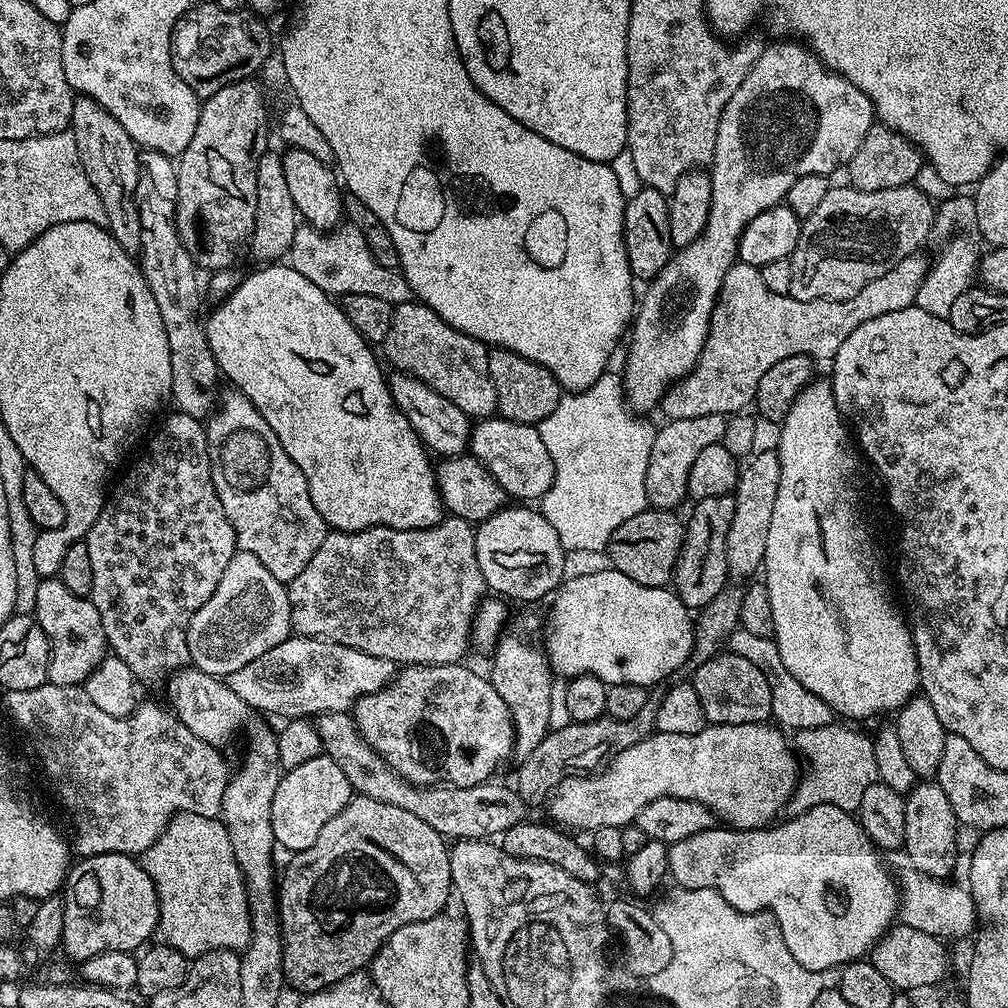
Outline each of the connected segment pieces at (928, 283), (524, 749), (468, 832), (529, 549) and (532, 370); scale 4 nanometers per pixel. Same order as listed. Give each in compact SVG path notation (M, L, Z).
M960 194L946 199L943 203L940 202L937 217L941 221L946 219L955 221L955 235L948 248L937 258L936 262L934 260L931 263L928 274L922 282L922 286L919 287L915 305L926 310L927 313L934 314L935 317L947 319L952 303L975 281L984 243L978 225L976 199L973 195Z
M532 612L524 613L519 620L513 619L510 628L505 631L496 642L496 647L491 653L492 672L490 679L494 690L502 694L502 702L510 710L510 718L514 726L516 743L514 756L517 761L526 760L534 752L535 747L542 742L551 731L550 722L550 688L554 679L554 673L548 660L547 653L526 640L524 636L532 635L538 628L539 618Z
M323 712L315 717L314 723L318 730L318 738L324 743L323 755L328 756L346 774L346 782L350 782L353 793L374 798L378 802L390 802L390 806L402 806L402 810L410 810L417 818L422 818L426 826L438 830L438 834L449 841L457 840L488 840L503 837L506 830L515 824L523 824L526 819L526 805L515 787L497 782L485 782L474 786L454 786L453 784L434 784L421 786L412 784L406 778L399 776L376 751L362 738L355 719L348 712Z
M505 506L501 512L496 512L486 518L481 524L475 525L476 553L478 566L482 570L482 578L489 589L492 588L497 597L505 601L540 600L543 596L551 597L559 589L565 579L564 559L566 553L562 542L558 542L558 534L554 526L545 518L543 511L536 512L532 506Z
M492 348L488 353L490 362L490 378L496 391L496 412L499 419L523 424L539 425L558 406L562 389L560 383L552 377L550 370L538 366L538 362L530 362L530 358L522 358L522 354L514 354L514 350Z

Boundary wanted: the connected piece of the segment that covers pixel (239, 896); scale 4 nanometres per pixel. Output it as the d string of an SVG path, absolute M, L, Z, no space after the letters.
M179 812L154 846L144 851L142 863L158 894L160 917L156 931L163 943L189 958L219 948L247 949L252 937L248 887L244 885L244 875L234 858L234 846L230 846L223 820Z

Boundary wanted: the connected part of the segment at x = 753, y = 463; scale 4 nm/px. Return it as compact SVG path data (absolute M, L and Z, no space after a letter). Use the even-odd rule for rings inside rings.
M758 452L743 461L734 493L734 522L726 534L726 562L732 578L752 576L761 571L766 554L766 537L770 531L770 518L774 518L774 498L778 498L780 485L780 458L776 452Z

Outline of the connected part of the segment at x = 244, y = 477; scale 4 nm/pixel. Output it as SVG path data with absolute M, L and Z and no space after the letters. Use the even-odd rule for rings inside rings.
M227 391L219 393L218 407L206 420L214 490L234 526L237 549L254 554L274 578L287 582L302 574L330 529L310 498L302 470L282 450L270 422L258 414L250 398Z

